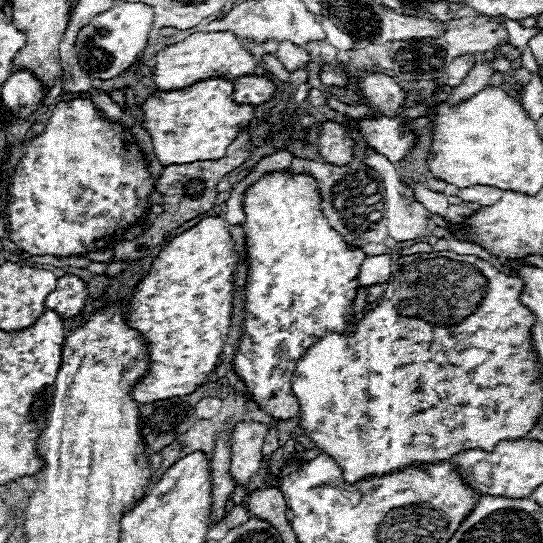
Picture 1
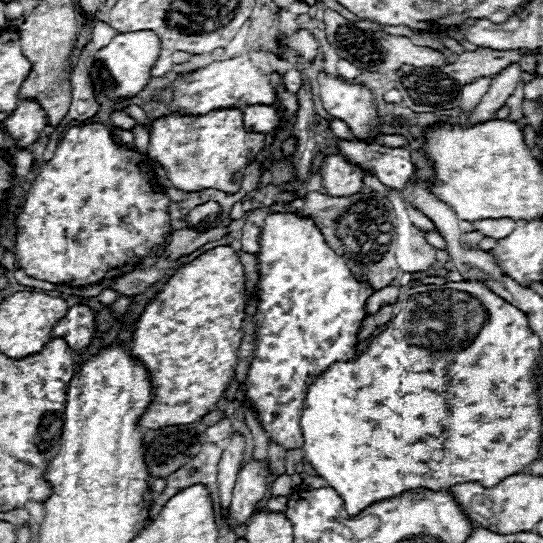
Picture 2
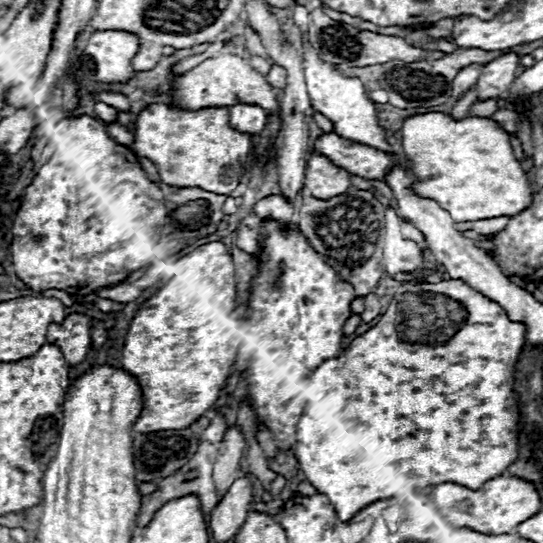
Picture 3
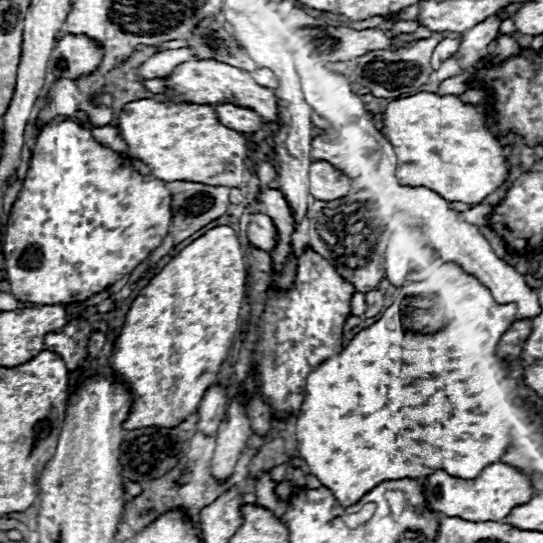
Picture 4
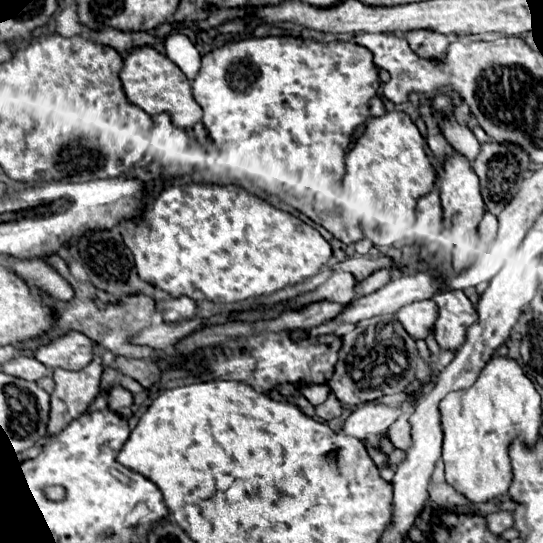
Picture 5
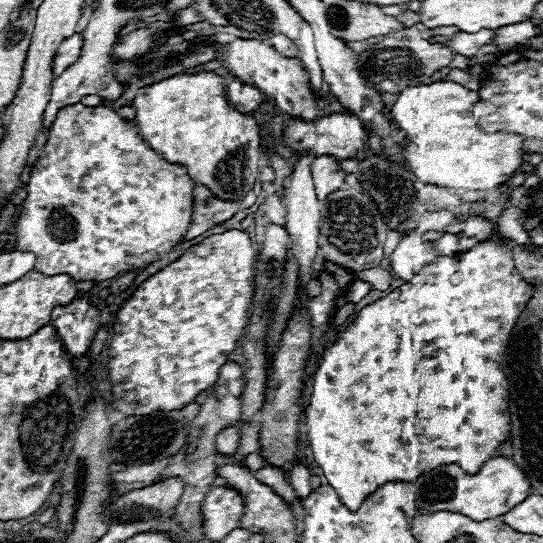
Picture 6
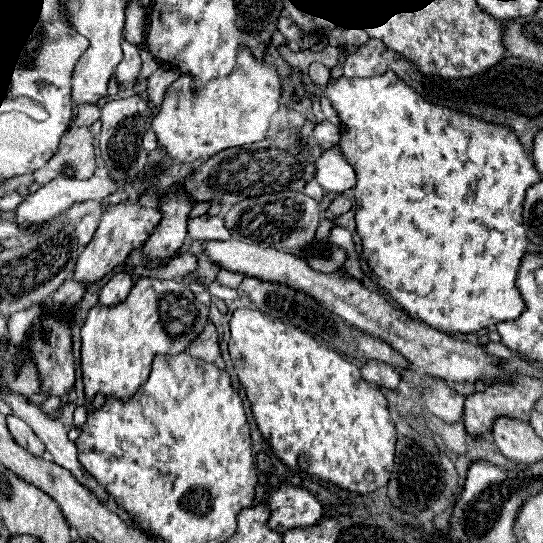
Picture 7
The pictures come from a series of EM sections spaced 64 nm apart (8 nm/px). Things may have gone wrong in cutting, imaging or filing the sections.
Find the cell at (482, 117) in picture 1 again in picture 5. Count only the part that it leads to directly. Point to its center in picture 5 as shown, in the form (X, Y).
(480, 423)

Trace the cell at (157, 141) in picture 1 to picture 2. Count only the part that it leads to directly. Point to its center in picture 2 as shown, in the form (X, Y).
(209, 152)

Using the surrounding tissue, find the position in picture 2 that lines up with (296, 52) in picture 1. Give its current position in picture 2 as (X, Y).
(309, 80)

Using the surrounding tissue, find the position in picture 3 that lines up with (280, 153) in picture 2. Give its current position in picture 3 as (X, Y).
(269, 150)

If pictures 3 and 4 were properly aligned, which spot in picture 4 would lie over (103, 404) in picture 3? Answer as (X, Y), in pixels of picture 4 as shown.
(100, 403)

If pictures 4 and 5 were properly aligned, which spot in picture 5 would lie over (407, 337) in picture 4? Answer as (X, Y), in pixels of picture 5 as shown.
(311, 459)

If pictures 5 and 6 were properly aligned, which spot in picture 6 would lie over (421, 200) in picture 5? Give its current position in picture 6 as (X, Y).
(236, 100)

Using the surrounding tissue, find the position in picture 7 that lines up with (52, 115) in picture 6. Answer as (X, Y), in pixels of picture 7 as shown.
(85, 472)

